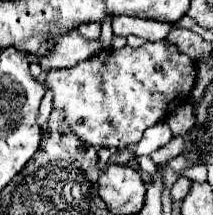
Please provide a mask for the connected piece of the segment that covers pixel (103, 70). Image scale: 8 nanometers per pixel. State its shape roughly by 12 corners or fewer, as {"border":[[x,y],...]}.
{"border":[[164,39],[49,72],[83,142],[123,150],[189,100]]}

